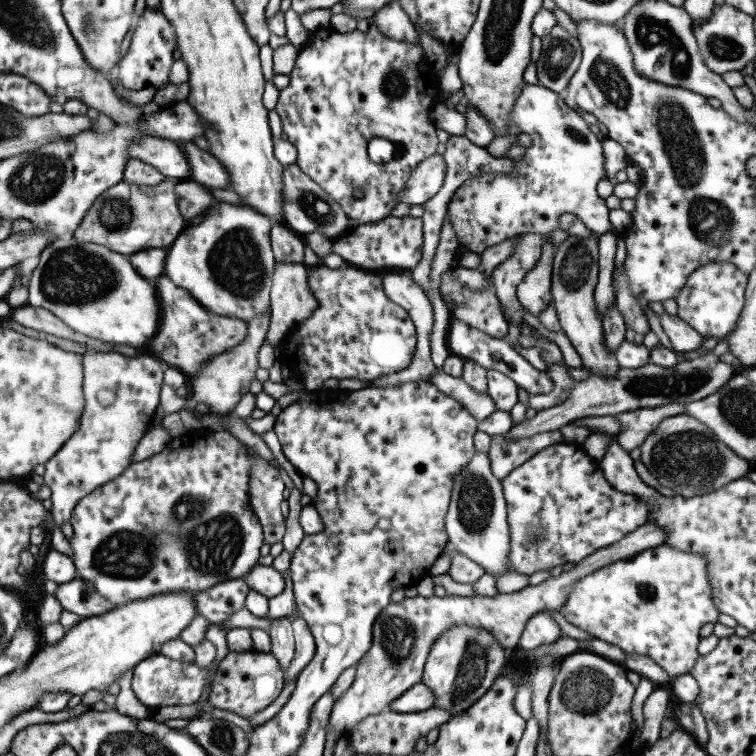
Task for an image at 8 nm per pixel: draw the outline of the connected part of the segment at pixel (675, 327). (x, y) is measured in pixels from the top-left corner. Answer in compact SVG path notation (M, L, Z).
M659 314L659 326L663 329L665 336L669 339L671 348L680 353L695 351L701 345L703 339L700 334L695 333L677 315Z

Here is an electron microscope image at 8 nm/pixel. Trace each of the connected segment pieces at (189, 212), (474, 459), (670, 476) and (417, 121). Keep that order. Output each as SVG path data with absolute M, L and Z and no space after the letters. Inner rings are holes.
M181 180L173 186L175 204L181 217L189 221L193 216L201 215L205 208L213 202L214 197L209 190L194 180Z
M474 452L467 464L453 475L451 496L444 516L444 528L448 541L455 552L464 554L477 565L483 567L485 573L493 578L509 570L509 528L507 528L506 502L502 495L500 480L490 471L488 454Z
M678 414L659 422L639 443L639 462L647 472L674 494L689 498L719 489L727 482L741 479L754 466L736 456L703 422L693 416Z
M369 18L364 32L358 29L343 34L333 31L329 38L317 38L313 44L309 40L298 51L288 77L287 86L278 91L274 110L281 119L283 134L296 149L294 163L357 224L385 218L397 204L397 195L409 173L419 162L433 156L437 148L436 128L430 112L440 94L439 75L423 56L420 45L383 35ZM372 138L383 138L393 144L393 160L374 163L367 156L366 146ZM354 188L362 192L362 197L353 197Z

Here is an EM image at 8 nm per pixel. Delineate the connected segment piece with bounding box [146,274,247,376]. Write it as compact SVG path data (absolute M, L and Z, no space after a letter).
M164 274L151 283L155 288L159 308L159 324L154 338L148 341L146 352L165 366L177 368L187 376L195 375L199 368L219 354L228 352L246 336L246 322L209 312L185 289L175 286Z

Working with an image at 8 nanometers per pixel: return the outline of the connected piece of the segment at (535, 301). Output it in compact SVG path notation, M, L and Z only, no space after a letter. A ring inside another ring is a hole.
M547 238L541 244L541 256L515 287L517 302L531 315L537 315L547 303L551 303L551 263L553 246Z

